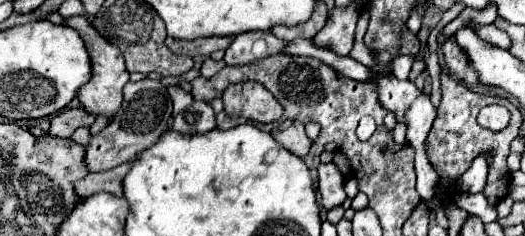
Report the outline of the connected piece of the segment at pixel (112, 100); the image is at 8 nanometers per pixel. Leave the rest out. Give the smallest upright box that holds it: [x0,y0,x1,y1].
[65,17,129,119]

